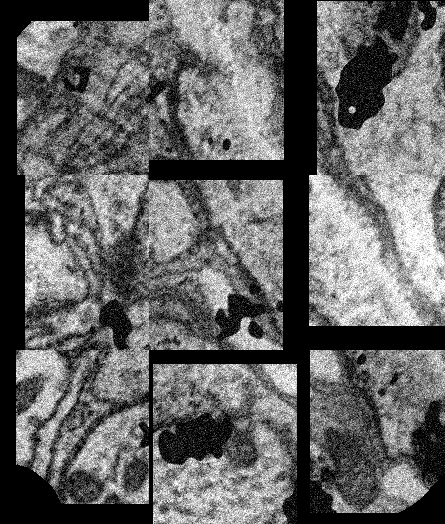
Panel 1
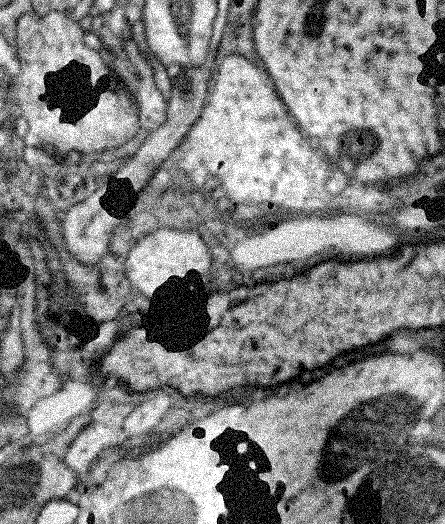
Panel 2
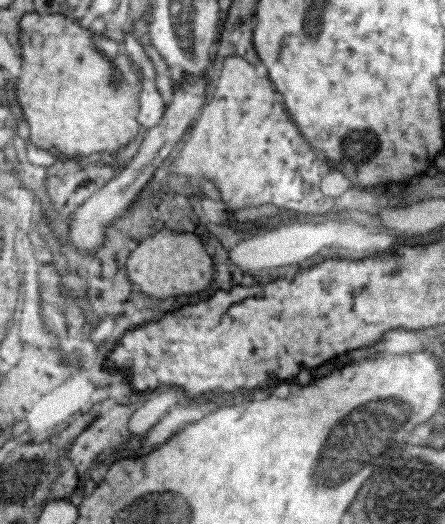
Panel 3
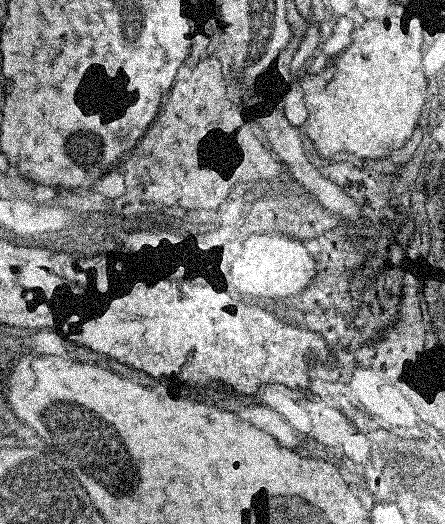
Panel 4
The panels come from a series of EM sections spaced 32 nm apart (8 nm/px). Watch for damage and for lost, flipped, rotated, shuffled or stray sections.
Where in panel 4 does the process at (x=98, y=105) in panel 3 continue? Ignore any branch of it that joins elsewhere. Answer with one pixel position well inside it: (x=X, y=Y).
(x=366, y=101)

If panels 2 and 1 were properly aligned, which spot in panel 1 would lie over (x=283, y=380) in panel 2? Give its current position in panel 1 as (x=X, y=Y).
(x=362, y=203)

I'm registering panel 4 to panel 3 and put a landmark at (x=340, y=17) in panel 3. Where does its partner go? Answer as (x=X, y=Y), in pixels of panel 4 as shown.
(x=104, y=17)

